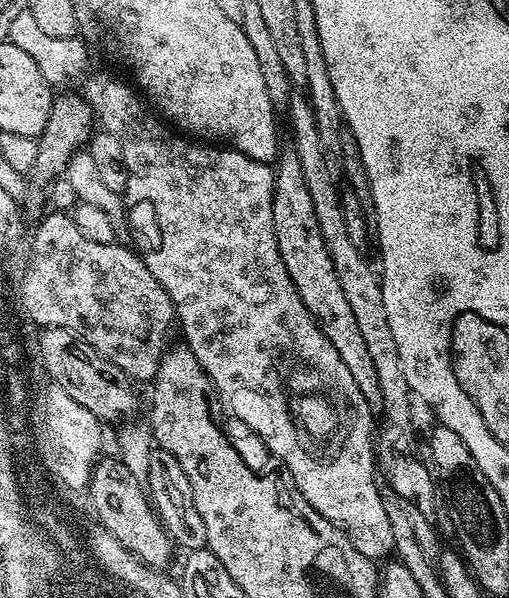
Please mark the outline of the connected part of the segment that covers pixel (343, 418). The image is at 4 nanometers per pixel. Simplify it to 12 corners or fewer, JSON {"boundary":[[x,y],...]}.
{"boundary":[[89,77],[217,404],[369,561],[376,417],[280,259],[275,170]]}

